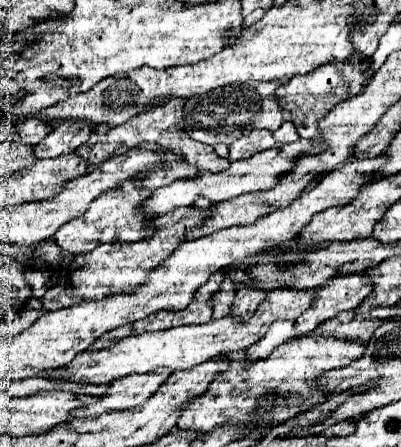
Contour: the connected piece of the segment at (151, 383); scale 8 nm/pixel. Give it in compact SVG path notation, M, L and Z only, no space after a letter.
M155 369L151 373L133 373L127 375L125 379L117 379L109 385L107 395L99 397L95 403L91 403L85 409L73 411L73 417L95 417L107 411L115 409L129 409L145 403L159 387L165 383L165 379L171 375L171 371Z

